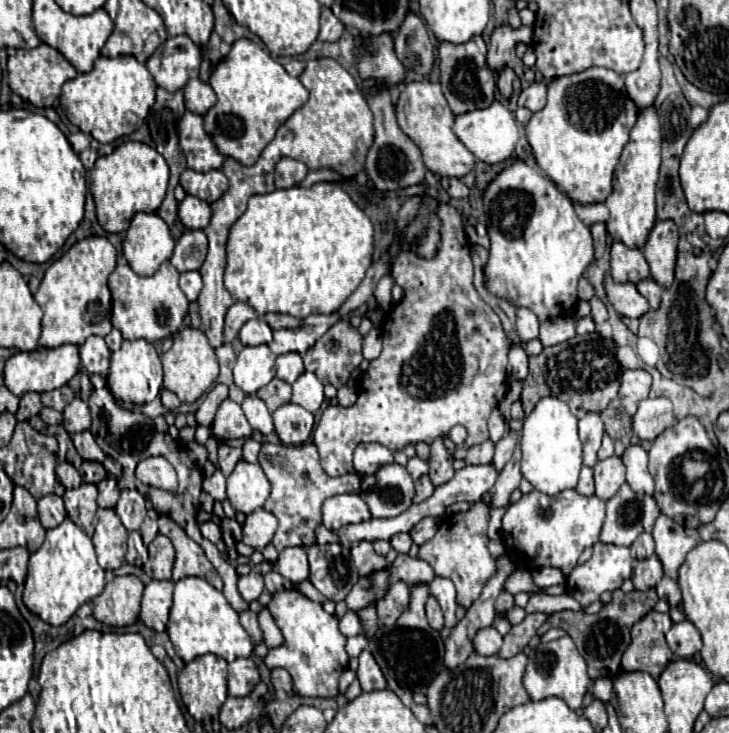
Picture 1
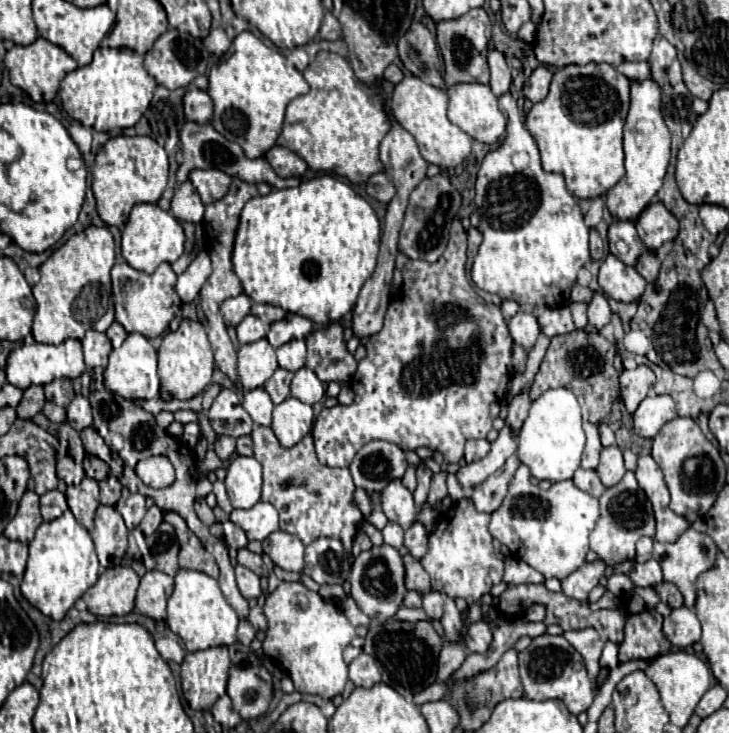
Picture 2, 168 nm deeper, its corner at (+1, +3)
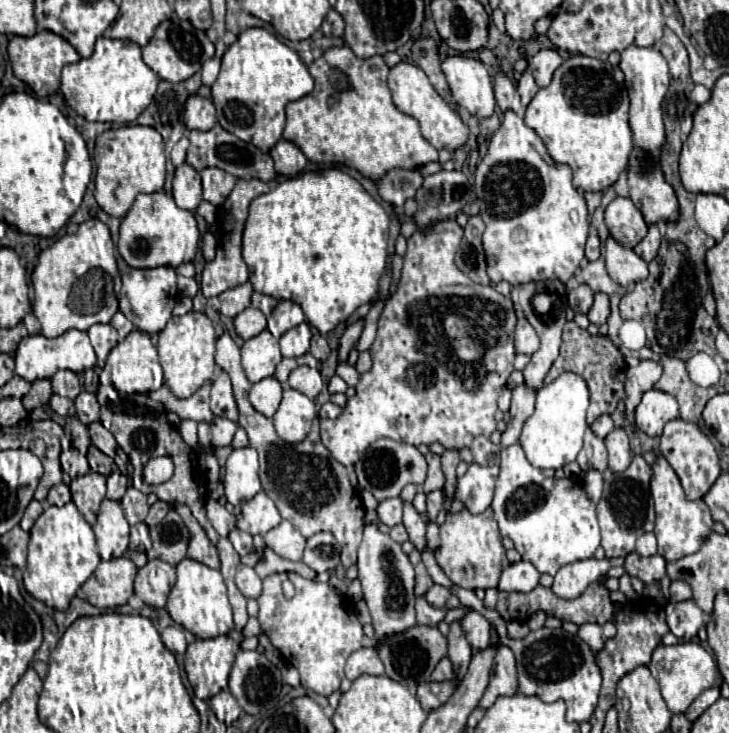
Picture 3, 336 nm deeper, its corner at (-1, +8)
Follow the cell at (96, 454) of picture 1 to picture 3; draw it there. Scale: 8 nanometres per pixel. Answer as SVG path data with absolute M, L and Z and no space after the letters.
M94 422L88 428L90 428L91 443L96 448L100 448L104 454L108 454L108 456L114 458L116 456L116 450L118 450L118 444L116 444L114 436L100 422Z

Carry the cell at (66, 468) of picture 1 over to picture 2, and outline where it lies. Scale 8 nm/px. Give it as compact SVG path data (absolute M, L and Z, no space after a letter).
M67 455L56 464L57 476L64 480L67 485L79 485L84 478L85 471L82 464L78 464Z

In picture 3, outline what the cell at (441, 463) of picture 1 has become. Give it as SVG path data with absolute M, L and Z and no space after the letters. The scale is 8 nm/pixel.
M434 490L434 492L430 492L428 496L426 496L426 504L428 504L428 512L426 512L426 516L424 516L424 520L426 522L430 522L430 520L436 520L436 516L438 516L438 512L440 512L440 508L442 508L442 490Z

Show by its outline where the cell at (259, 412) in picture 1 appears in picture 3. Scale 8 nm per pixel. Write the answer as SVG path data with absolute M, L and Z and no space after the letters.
M264 378L252 384L250 388L250 404L266 418L274 416L280 400L282 400L282 386L276 378Z

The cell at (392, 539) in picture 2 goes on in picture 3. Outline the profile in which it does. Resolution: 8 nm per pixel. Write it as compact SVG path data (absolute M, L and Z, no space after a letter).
M396 498L396 500L384 500L384 502L380 502L380 506L378 506L378 516L380 516L380 520L382 520L388 528L400 524L400 522L402 522L402 500Z

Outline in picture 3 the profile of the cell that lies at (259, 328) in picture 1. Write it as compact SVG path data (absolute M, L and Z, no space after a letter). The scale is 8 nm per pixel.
M246 308L234 318L234 326L242 340L250 340L258 336L262 330L266 330L266 316L256 308Z

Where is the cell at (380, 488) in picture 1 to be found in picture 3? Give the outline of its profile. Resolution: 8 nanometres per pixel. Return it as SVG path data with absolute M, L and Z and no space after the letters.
M404 502L404 526L410 534L410 542L416 546L416 550L422 550L426 546L426 524L412 502Z

